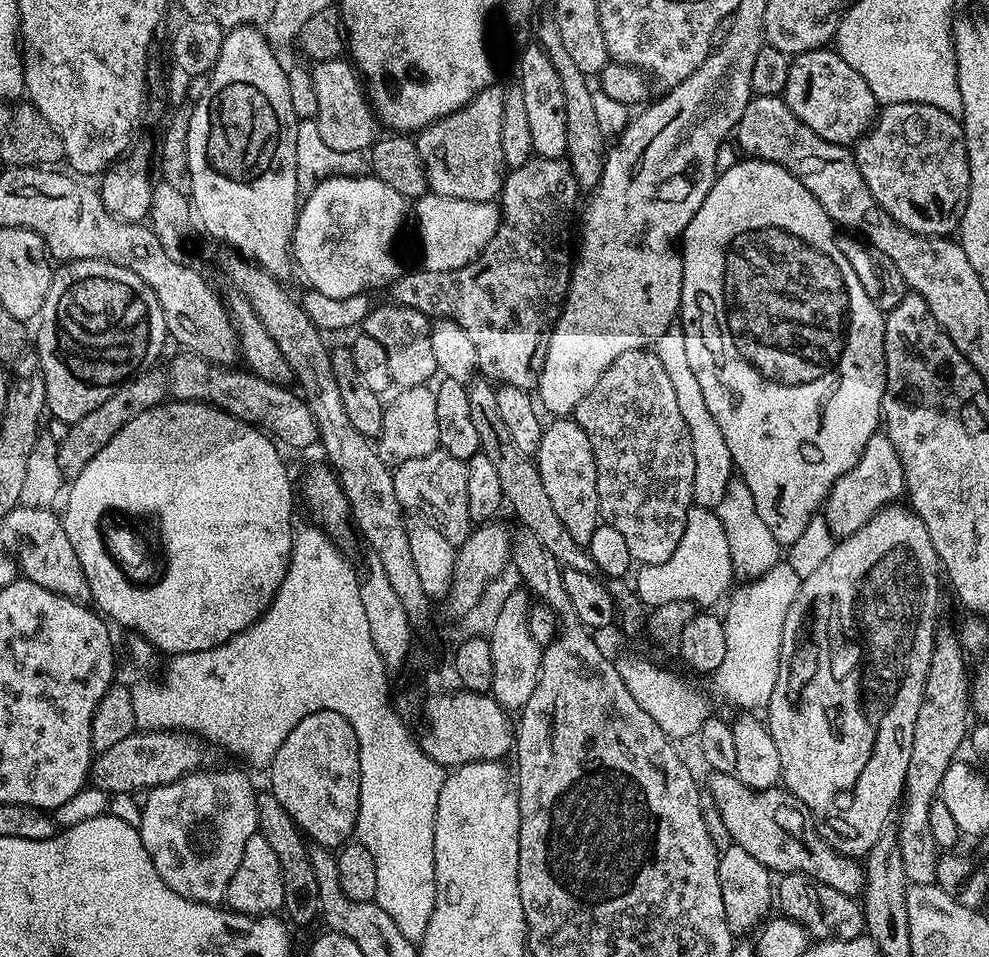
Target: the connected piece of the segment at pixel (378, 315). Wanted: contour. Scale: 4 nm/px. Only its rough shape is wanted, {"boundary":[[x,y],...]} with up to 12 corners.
{"boundary":[[377,303],[363,335],[385,348],[397,389],[437,375],[432,324],[410,306]]}

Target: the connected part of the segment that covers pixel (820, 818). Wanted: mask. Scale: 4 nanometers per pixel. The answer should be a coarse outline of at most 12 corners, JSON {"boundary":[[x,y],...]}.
{"boundary":[[889,504],[801,579],[766,709],[857,858],[904,795],[942,565]]}

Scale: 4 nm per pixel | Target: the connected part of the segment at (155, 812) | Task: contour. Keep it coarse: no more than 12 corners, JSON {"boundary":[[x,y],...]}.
{"boundary":[[236,768],[143,797],[138,827],[170,890],[219,905],[257,835]]}

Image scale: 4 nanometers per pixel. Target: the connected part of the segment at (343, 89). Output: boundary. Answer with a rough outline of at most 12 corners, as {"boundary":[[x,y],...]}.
{"boundary":[[344,58],[313,63],[315,121],[330,150],[363,153],[378,119]]}

